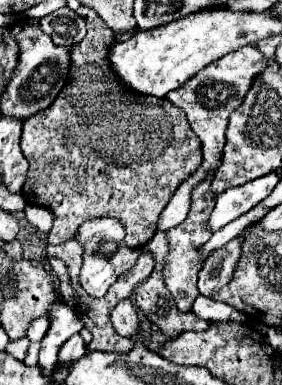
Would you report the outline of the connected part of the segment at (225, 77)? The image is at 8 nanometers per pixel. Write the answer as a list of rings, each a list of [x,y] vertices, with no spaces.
[[[246,45],[246,47],[240,47],[232,53],[216,59],[216,63],[210,63],[208,67],[200,69],[192,79],[188,79],[188,83],[180,85],[178,89],[174,89],[166,95],[168,101],[172,101],[176,107],[180,107],[186,113],[192,131],[200,137],[204,161],[184,183],[180,183],[180,189],[176,189],[176,195],[172,195],[168,207],[160,215],[158,231],[168,231],[168,229],[176,227],[178,223],[182,223],[186,219],[188,209],[190,209],[190,191],[192,191],[192,187],[196,187],[196,183],[204,181],[208,171],[214,171],[220,165],[222,149],[224,149],[224,143],[226,143],[224,131],[226,131],[226,125],[228,125],[228,117],[242,103],[246,91],[252,85],[252,79],[260,71],[264,71],[264,67],[266,67],[266,61],[262,59],[260,51],[254,45]]]

